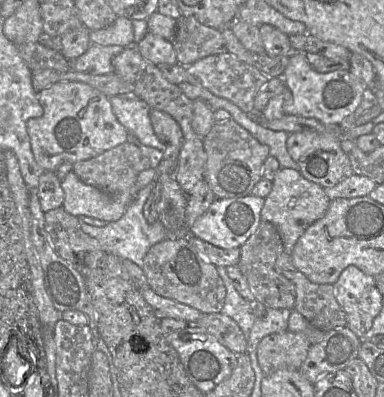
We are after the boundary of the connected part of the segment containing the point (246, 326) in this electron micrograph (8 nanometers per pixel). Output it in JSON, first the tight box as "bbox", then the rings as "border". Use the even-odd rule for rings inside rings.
{"bbox":[217,267,255,337],"border":[[[217,267],[217,272],[226,288],[225,303],[221,313],[233,319],[247,337],[255,320],[254,304],[244,299],[236,290],[225,267]]]}

